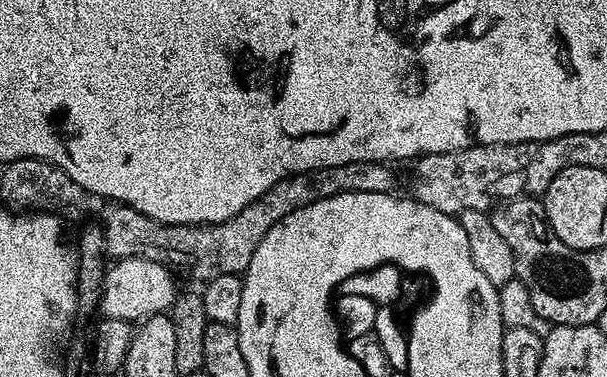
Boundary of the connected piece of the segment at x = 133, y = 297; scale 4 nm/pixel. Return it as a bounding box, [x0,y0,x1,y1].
[99,259,178,321]

